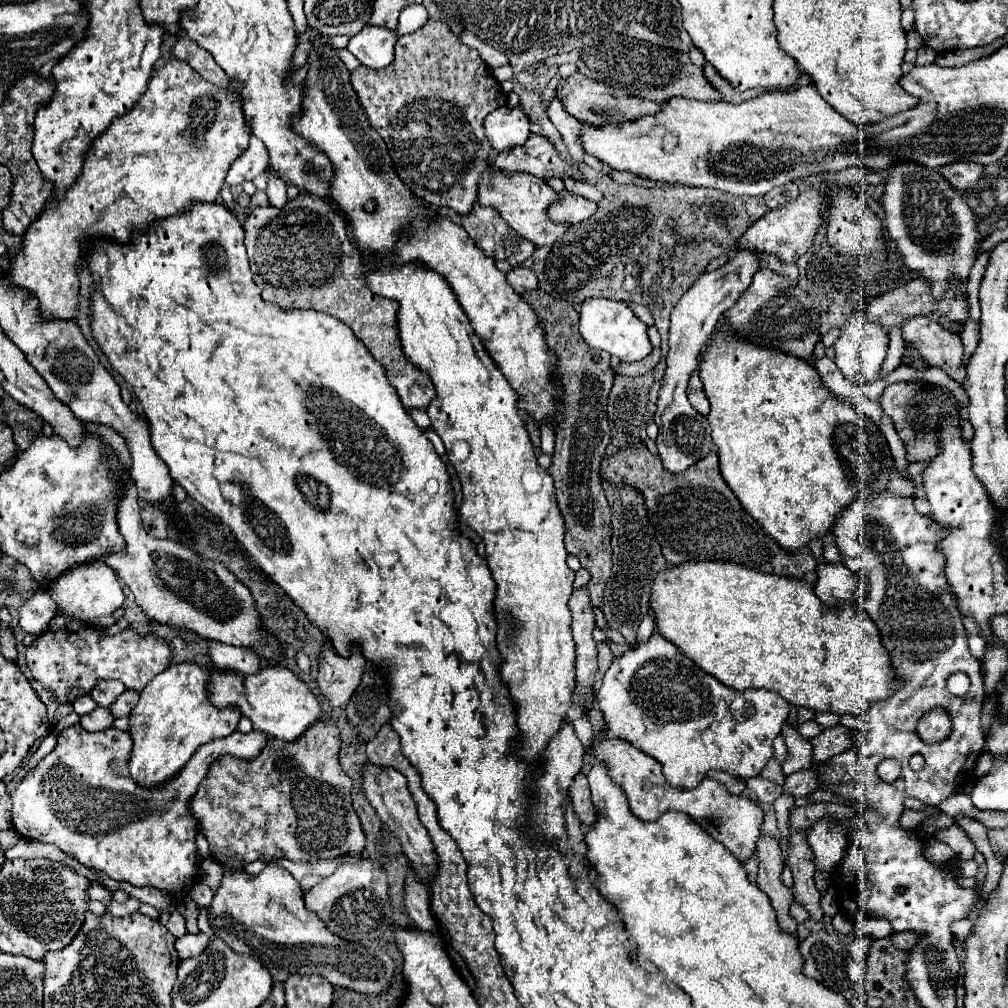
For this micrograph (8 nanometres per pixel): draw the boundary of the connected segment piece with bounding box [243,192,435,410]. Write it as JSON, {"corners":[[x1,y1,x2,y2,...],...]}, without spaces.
{"corners":[[299,192,299,196,293,200,287,200,287,204,283,208,275,208,271,204,253,208,253,212,243,222,243,230,245,230,245,246,247,246,253,280,259,284,261,296,265,302,273,302,283,308,297,308,297,306,313,308,313,310,331,314,337,320,345,322,353,330,353,334,369,348,373,358,385,368,389,382,393,384,403,406,405,408,421,408,421,410,427,408,427,404,433,400,435,392,433,392,429,376,425,372,421,372,419,368,415,368,413,364,409,364,405,360,405,354,401,352,397,324,395,324,397,302,389,300,389,298,381,298,367,288,365,278,361,274,361,270,365,270,361,254,349,244,345,220,335,212,335,208,329,202,325,202,319,196]]}

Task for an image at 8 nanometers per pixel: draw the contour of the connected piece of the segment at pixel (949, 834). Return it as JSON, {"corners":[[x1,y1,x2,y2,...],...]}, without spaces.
{"corners":[[957,824,951,826,951,828,947,828,947,830,937,832,935,836,937,836,937,840,949,844,951,850,953,850,957,856,963,854,965,858,969,858,969,856,973,856,973,852,975,852,975,844,973,844,973,840,971,840,971,838,957,826]]}

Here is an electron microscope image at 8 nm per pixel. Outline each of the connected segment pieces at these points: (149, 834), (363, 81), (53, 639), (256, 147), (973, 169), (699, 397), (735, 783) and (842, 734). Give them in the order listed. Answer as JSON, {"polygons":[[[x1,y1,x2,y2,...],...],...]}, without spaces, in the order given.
{"polygons":[[[75,724,59,734,55,750,39,760,37,766,33,766,19,782,19,786,11,792,11,822,19,836,55,844,63,852,77,858,83,866,105,872,117,882,125,880,135,888,153,886,159,890,167,890,173,898,183,898,191,890,195,882,193,878,197,878,195,820,189,816,189,810,185,806,187,800,195,794,199,782,207,776,209,766,217,758,225,754,253,758,257,756,257,752,261,752,265,742,267,736,257,730,251,730,249,734,241,734,235,730,227,738,211,740,209,744,205,744,205,748,201,748,201,752,197,752,197,756,193,756,193,760,189,760,185,772,181,772,181,776,173,780,173,788,177,788,179,798,177,804,165,804,165,796,161,796,161,792,141,792,141,788,137,788,133,780,129,780,129,774,125,772,125,760,129,758,133,742,127,732,113,726,99,732,87,732,81,724]],[[429,20,423,28,399,36,395,46,395,60,389,68,373,70,359,66,351,72,351,84,357,90,361,106,369,114,371,124,383,136,397,174,413,188,413,192,425,198,431,206,447,206,461,216,469,214,475,204,475,190,481,172,487,168,491,156,489,140,483,132,483,118,499,106,501,92,497,90,497,80,491,70,483,66,483,60,477,50,467,48,451,32,445,22]],[[55,616,49,630,27,648,27,666,45,688,53,692,57,702,71,704,79,696,89,694,97,680,121,680,127,690,145,688,145,684,169,666,169,648,155,636,137,636,133,630,123,630,115,636,101,636,89,624,73,618]],[[251,136,249,148,231,164,225,182,237,186,243,184,245,180,253,180,257,174,261,174,267,168,267,164,269,164,269,156,265,144,261,144,261,140]],[[957,162,957,164,947,164,945,168,939,168,939,172,957,190,967,190,967,188,973,188,983,178,985,168,981,164,973,164,973,162]],[[695,370,693,374,691,374,691,378,689,378,689,386,687,386,687,398,689,398,689,402,691,402,691,406,697,410,697,412,701,412,703,416,709,416,709,400,707,400,707,396,705,396,705,390,703,390,703,382,701,382,701,378,699,378,699,372]],[[713,770,713,772,709,772,707,776,709,776,711,780,717,780,719,784,723,784,723,786,729,790,729,794,741,794,741,792,745,790,745,782,743,782,741,778,735,778,735,776,727,774,727,772]],[[839,724,825,728,819,736,815,736,811,740,813,762,819,764,819,762,829,760,835,754,841,754,841,752,845,752,845,748,849,748,849,744,851,744,851,732,847,728,843,728]]]}

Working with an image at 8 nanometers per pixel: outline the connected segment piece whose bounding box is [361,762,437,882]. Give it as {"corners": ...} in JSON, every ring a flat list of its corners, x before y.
{"corners":[[367,762,361,768,361,776,363,776,361,792,365,794,369,804,377,810,381,822,399,838,399,842,403,846,403,852,413,862,413,866,417,868,419,878,423,882,427,882,429,872,433,872,433,868,437,866,437,858,433,856,433,844,429,840,429,834,427,834,425,826,419,822,417,806,415,806,415,800,411,798,411,794,407,790,405,776,401,772,389,768,389,766,377,766,373,762]]}

